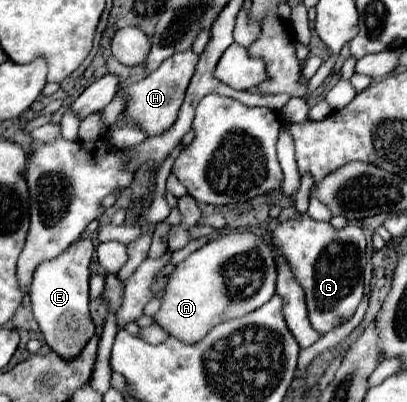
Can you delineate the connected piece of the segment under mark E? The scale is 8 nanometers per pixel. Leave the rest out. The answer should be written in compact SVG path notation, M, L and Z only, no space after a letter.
M80 238L70 248L66 248L62 256L38 264L30 284L34 320L38 322L46 344L66 360L78 356L86 342L94 336L94 322L88 312L88 266L92 262L92 254L92 240Z

